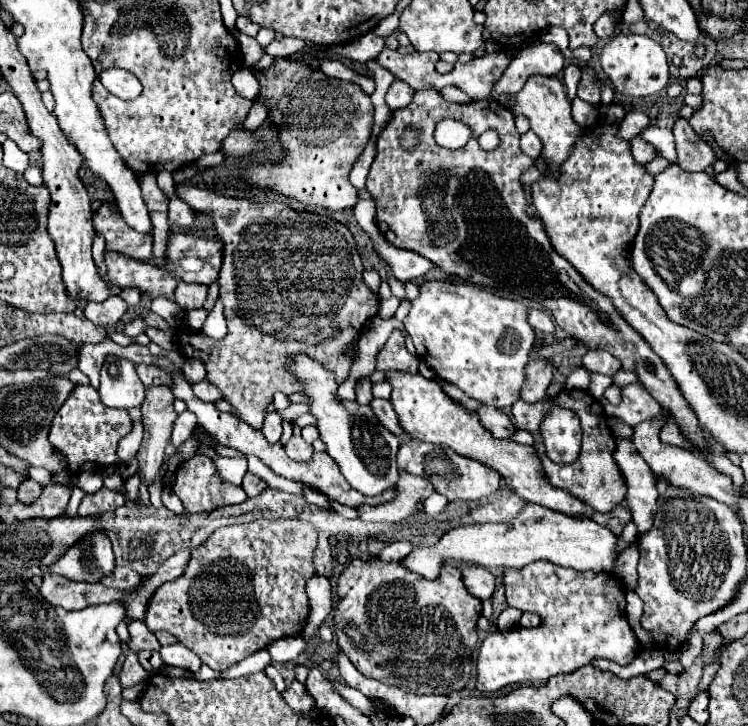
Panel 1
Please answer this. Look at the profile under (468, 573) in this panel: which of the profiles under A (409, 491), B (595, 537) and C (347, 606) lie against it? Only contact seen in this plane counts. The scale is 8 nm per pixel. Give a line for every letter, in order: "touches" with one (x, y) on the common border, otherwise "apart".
A: apart
B: touches (475, 565)
C: touches (465, 585)

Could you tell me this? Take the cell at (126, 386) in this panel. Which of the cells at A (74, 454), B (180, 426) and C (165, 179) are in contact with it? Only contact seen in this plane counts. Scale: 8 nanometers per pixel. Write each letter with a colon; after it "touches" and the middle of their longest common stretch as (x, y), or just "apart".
A: touches (107, 405)
B: apart
C: apart

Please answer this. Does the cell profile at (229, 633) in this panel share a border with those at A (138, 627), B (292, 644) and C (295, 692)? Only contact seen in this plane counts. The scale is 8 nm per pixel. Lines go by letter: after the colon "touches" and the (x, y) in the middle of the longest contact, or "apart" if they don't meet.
A: touches (148, 628)
B: touches (282, 638)
C: apart

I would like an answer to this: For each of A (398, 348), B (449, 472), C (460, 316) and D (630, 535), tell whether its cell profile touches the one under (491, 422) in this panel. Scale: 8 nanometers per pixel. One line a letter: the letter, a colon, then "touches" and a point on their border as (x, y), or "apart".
A: apart
B: apart
C: touches (492, 406)
D: apart

